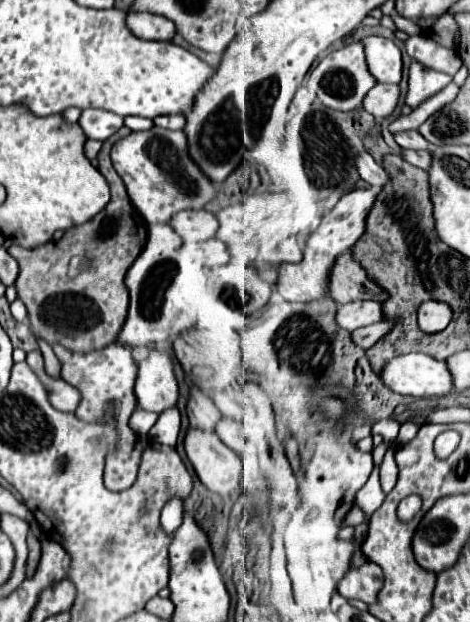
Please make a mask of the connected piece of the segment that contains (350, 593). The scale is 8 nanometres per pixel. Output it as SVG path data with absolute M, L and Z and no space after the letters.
M366 561L364 565L350 569L336 589L344 599L360 599L372 605L378 601L378 591L382 589L382 583L384 583L382 569L376 563Z

